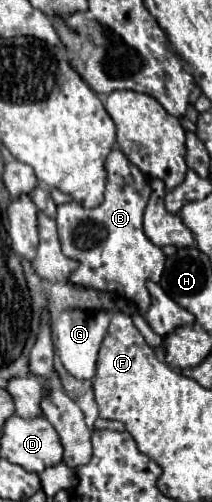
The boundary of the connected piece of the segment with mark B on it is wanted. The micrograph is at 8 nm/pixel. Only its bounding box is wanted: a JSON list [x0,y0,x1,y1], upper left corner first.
[55,148,165,314]

